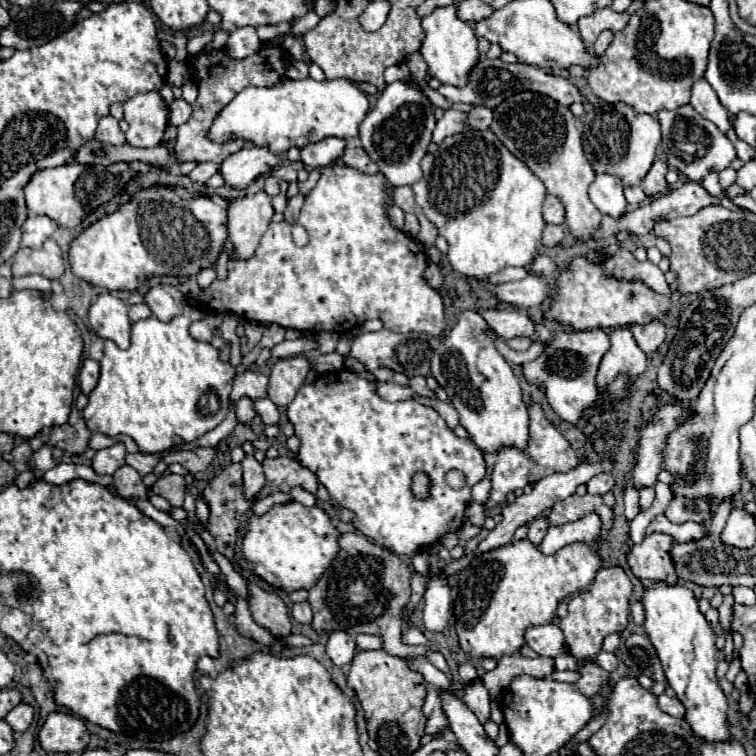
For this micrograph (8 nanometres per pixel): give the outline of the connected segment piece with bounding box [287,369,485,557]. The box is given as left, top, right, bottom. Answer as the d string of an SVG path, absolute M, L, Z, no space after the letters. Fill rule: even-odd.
M347 369L321 375L313 385L303 385L287 407L287 415L295 425L295 435L301 439L299 461L317 475L333 499L355 513L353 525L363 535L395 551L399 557L413 557L417 551L439 541L445 533L457 531L463 523L465 507L471 501L471 487L485 477L483 453L471 439L457 437L433 407L425 407L413 399L389 403L375 393L373 383ZM449 469L461 469L467 475L467 483L461 491L445 483ZM415 471L425 471L433 481L433 493L425 501L417 501L411 495L411 477Z

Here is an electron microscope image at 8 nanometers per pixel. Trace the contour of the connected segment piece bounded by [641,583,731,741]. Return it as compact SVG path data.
M655 583L645 589L641 601L645 605L645 633L649 635L661 659L669 685L675 689L677 699L687 709L685 721L695 735L707 741L729 741L731 735L727 725L727 697L721 691L715 675L715 633L709 627L705 615L701 615L695 595L681 585Z

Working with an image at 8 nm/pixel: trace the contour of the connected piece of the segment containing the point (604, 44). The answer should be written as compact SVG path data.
M603 31L603 33L597 37L597 41L595 41L595 45L593 45L593 51L595 51L597 55L603 55L603 51L611 45L611 41L613 41L613 33L611 33L611 31Z

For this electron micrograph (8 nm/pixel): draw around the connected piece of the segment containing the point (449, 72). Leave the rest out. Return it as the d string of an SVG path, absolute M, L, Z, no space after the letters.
M451 5L451 7L439 7L431 15L423 17L423 29L425 29L425 39L421 45L421 55L429 65L429 75L439 79L443 85L465 87L469 81L471 69L479 63L479 57L481 57L473 27L461 21L457 17L455 7Z

